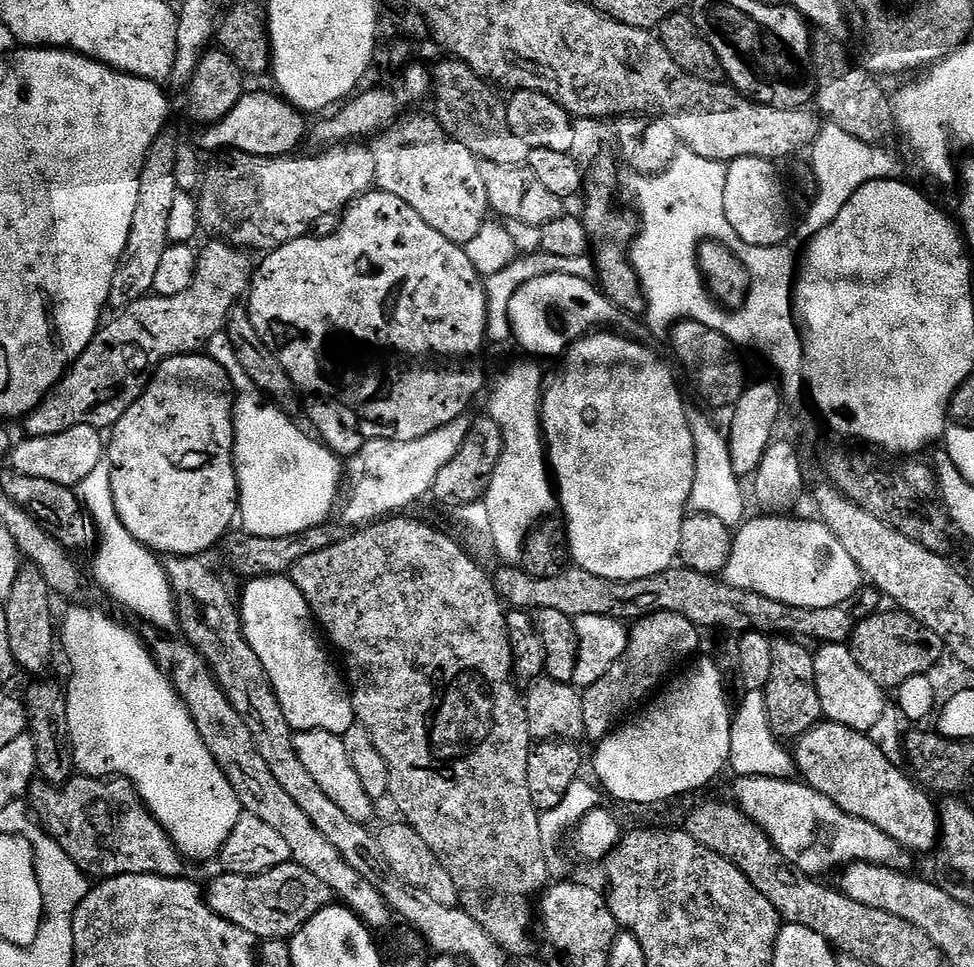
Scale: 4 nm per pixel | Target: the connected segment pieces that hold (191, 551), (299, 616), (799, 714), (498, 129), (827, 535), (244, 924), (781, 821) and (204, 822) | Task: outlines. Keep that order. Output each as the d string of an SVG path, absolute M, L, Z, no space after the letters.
M189 354L187 356L172 356L169 360L163 360L162 363L151 373L150 379L144 385L144 391L140 393L139 398L118 418L118 422L113 424L110 429L110 439L106 444L106 461L110 468L110 485L113 487L114 506L117 507L119 518L123 526L130 532L139 544L151 549L153 553L169 556L198 556L203 557L204 552L208 552L212 547L219 545L221 540L229 535L228 528L237 519L238 516L238 495L236 470L233 464L233 440L232 440L232 417L216 417L212 412L227 413L230 408L228 400L230 393L230 381L222 366L213 360L207 354Z
M287 575L257 576L245 584L248 585L245 586L244 593L240 598L238 596L240 628L246 642L253 648L258 661L264 667L268 682L289 727L296 732L343 734L350 731L357 723L356 711L352 709L352 697L346 691L345 681L338 668L336 673L335 666L328 661L328 656L320 645L321 637L318 635L312 611L308 609L306 598L300 593L298 586Z
M780 638L773 643L773 669L770 670L769 682L763 689L768 707L769 722L772 724L773 731L780 738L803 736L804 733L821 723L824 714L822 706L818 702L818 694L812 678L811 663L796 664L799 660L806 659L805 661L807 661L810 652L807 652L802 645L795 644L795 642L800 643L792 638Z
M455 58L444 61L430 72L432 78L431 95L436 95L434 115L449 136L466 146L477 160L489 160L498 164L524 166L528 163L526 142L514 134L508 125L508 109L505 101L499 100L492 91L493 85L473 70L468 64Z
M760 514L757 520L749 519L739 525L730 545L728 559L724 561L722 579L725 584L750 590L791 608L819 610L823 607L837 606L840 602L853 599L861 591L865 578L860 572L858 562L850 558L846 546L838 542L834 530L830 530L819 519L790 520L787 515Z
M289 862L272 867L270 871L262 872L254 876L234 875L232 873L219 873L208 886L204 894L208 905L220 917L226 918L232 924L246 930L255 939L264 942L281 941L294 936L307 921L318 912L331 905L333 901L332 891L320 878L311 874L300 864Z
M741 776L736 782L732 792L740 811L768 837L771 847L793 864L789 864L793 869L816 874L812 872L828 872L831 868L840 870L857 862L899 865L902 849L896 841L878 830L878 826L846 814L830 798L808 784L795 779L752 776Z
M78 606L72 608L64 616L64 632L62 628L62 640L64 636L64 652L72 659L72 678L66 683L66 695L68 698L68 730L66 733L67 743L70 745L72 762L77 773L93 778L123 778L129 780L133 788L144 801L144 807L151 812L154 819L164 827L168 836L176 843L176 848L180 851L181 857L192 860L208 860L219 857L226 838L234 830L238 818L242 814L240 799L238 794L230 786L229 780L224 772L217 766L216 760L208 752L208 748L202 742L198 730L194 726L192 716L188 708L184 705L176 689L172 687L171 679L166 675L165 669L157 664L156 657L152 655L149 645L143 644L134 633L128 628L123 628L116 620L96 608L86 608Z

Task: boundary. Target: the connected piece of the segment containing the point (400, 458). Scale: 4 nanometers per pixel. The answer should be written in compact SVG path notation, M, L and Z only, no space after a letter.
M468 414L460 415L422 438L369 440L364 443L346 464L348 501L345 502L344 509L339 509L339 519L349 526L366 526L393 514L403 513L408 510L404 508L410 507L415 500L427 497L442 466L446 466L446 462L450 462L450 458L462 450L462 442L466 442L473 431L470 417Z

